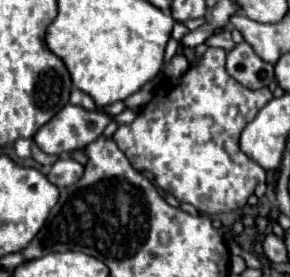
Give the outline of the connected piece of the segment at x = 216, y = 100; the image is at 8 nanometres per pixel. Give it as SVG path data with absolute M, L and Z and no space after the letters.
M208 48L202 60L198 60L198 64L192 66L182 78L162 80L156 86L152 100L138 112L136 120L132 124L120 124L116 134L112 136L118 148L126 154L126 158L134 162L132 166L136 170L150 172L156 184L164 192L170 192L178 202L188 202L196 206L200 214L208 214L208 216L240 210L254 192L254 188L258 186L258 182L264 182L266 178L266 172L240 152L238 140L244 126L274 96L268 88L248 90L240 86L236 80L232 80L226 74L224 62L226 62L226 52L222 48Z

